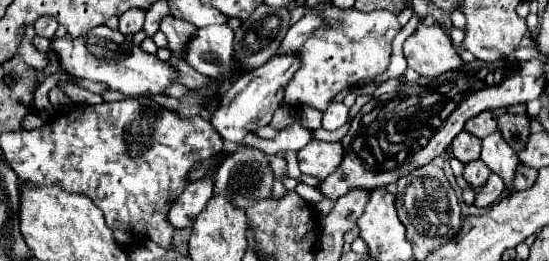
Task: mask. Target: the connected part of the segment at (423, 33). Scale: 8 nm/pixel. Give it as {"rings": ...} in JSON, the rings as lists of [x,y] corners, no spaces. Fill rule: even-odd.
{"rings":[[[418,24],[414,34],[404,42],[404,58],[412,70],[428,78],[436,78],[462,64],[450,36],[438,24]]]}

